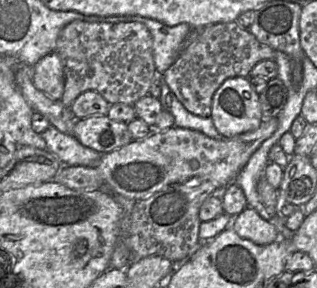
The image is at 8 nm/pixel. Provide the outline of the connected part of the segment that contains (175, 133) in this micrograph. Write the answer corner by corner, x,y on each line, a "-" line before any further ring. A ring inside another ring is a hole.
277,117
263,120
253,131
238,134
231,138
210,138
205,134
187,128
172,126
166,130
154,130
142,140
132,140
125,146
102,155
97,166
104,182
112,189
114,196
123,196
136,201
143,200
166,186
184,183
192,177
199,176
212,182
219,190
224,190
233,183
239,172
247,164
251,155
277,129

